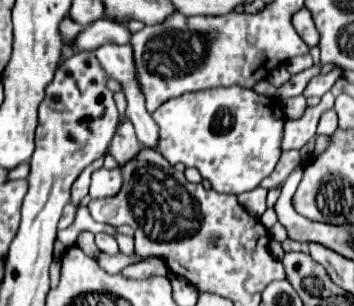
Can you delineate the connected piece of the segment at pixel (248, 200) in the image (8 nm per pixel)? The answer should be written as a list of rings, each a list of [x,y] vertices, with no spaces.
[[[257,188],[257,190],[251,190],[251,192],[245,192],[245,194],[239,194],[237,196],[239,204],[245,210],[249,210],[249,214],[253,214],[257,218],[267,210],[265,198],[267,198],[267,190],[263,190],[263,188]]]

